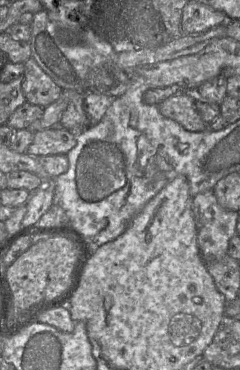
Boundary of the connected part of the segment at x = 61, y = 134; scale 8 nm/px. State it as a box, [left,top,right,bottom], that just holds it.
[26,125,76,157]

